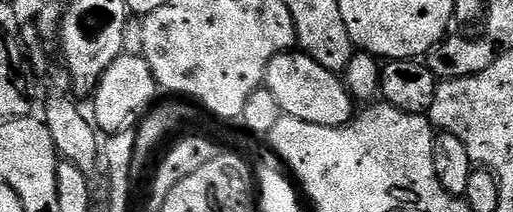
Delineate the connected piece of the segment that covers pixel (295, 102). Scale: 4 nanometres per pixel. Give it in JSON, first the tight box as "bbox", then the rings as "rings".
{"bbox":[264,52,355,128],"rings":[[[286,52],[276,54],[265,73],[264,85],[279,100],[282,115],[295,120],[307,120],[307,124],[319,124],[323,128],[339,128],[347,126],[355,117],[355,99],[349,92],[340,73],[328,71],[321,63],[317,63],[304,52]]]}

